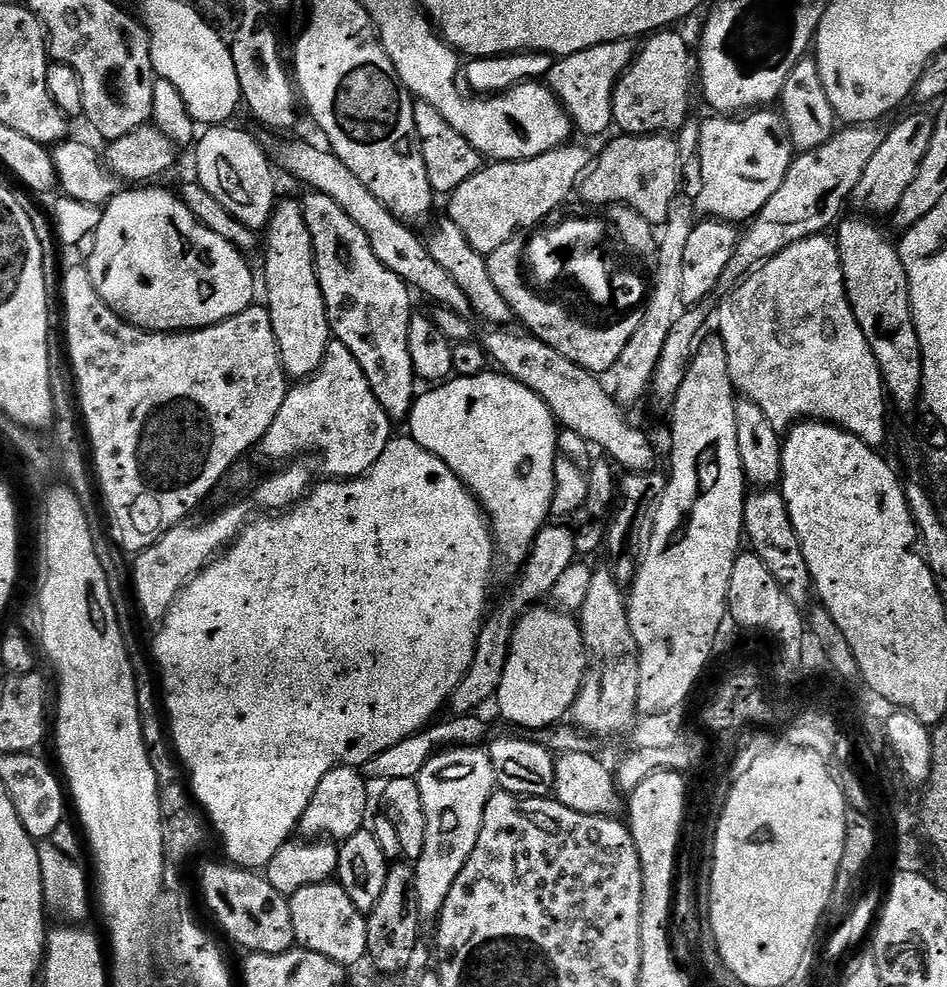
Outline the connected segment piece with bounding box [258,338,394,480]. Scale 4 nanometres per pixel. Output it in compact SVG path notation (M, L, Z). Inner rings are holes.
M334 338L329 339L326 354L322 358L322 366L313 376L301 379L297 386L289 387L286 398L282 402L282 410L278 410L278 418L270 426L264 439L260 441L259 451L264 451L272 460L292 460L295 456L317 456L320 459L321 477L334 480L354 480L365 476L382 458L382 450L394 438L394 421L382 410L378 398L374 398L374 390L370 390L370 382L366 382L366 374L362 374L362 366L358 366L358 358L342 346Z

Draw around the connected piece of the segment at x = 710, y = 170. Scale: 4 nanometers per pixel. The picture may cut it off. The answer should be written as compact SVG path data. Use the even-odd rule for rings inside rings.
M752 110L739 118L725 118L716 114L713 120L704 120L700 126L702 134L702 194L694 198L694 203L705 217L737 222L751 221L774 198L778 186L782 186L794 159L792 139L784 118L776 110Z

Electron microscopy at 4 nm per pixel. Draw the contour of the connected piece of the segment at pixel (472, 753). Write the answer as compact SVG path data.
M480 746L449 748L436 753L422 766L415 782L426 814L426 846L422 846L422 854L414 861L412 881L421 921L428 922L439 917L442 906L446 906L446 898L450 898L454 878L462 874L462 866L466 866L470 854L474 854L486 802L490 802L497 786L488 753Z

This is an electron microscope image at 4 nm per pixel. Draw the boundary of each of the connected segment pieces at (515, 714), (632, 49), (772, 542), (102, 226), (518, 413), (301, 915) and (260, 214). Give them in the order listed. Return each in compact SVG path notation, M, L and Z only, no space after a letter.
M544 607L529 608L516 623L506 670L502 670L502 682L494 697L501 714L520 728L547 730L561 723L573 711L587 674L588 655L579 623L567 612Z
M615 40L602 46L590 46L590 50L578 50L578 54L561 56L555 61L546 77L548 89L560 100L568 112L575 131L584 136L600 136L613 127L612 99L616 84L625 70L632 65L638 51L632 40Z
M756 490L745 499L744 534L747 547L755 556L762 558L762 562L766 562L766 570L774 574L778 586L782 586L784 593L798 605L811 605L813 603L811 600L814 600L814 589L810 566L806 566L802 542L798 542L794 522L790 522L790 510L784 501L783 491Z
M156 187L121 191L103 205L94 254L86 261L94 290L123 320L145 332L208 328L253 307L256 280L245 253L206 230L177 193Z
M489 370L477 376L456 376L429 387L432 388L429 392L421 391L412 402L412 412L408 415L406 427L409 428L407 428L407 431L410 433L412 440L418 442L418 446L422 446L426 450L430 450L430 454L442 458L442 462L446 462L446 466L450 466L450 470L454 470L456 477L468 487L492 525L492 535L496 541L499 555L503 559L505 556L510 563L516 564L515 566L520 566L527 560L528 553L532 550L532 544L536 540L536 535L549 523L550 517L548 515L554 512L556 461L558 459L558 453L556 453L556 432L558 433L558 425L552 416L552 411L546 406L546 402L542 402L542 398L538 394L534 394L534 390L530 390L518 383L517 380L512 380L509 376L505 376L499 371L496 371L496 373L495 371Z
M338 882L302 886L290 897L290 918L294 918L294 934L296 944L310 950L314 954L326 954L326 958L334 958L334 962L351 966L368 955L366 946L366 930L368 921L365 913L350 902L350 894Z
M209 127L205 131L208 133L195 141L195 179L203 188L210 190L210 194L214 194L214 198L218 198L218 202L222 202L222 206L226 206L226 210L230 210L230 214L238 218L238 222L253 230L264 230L267 229L268 220L278 203L277 173L268 158L265 145L259 144L250 133L232 127Z

